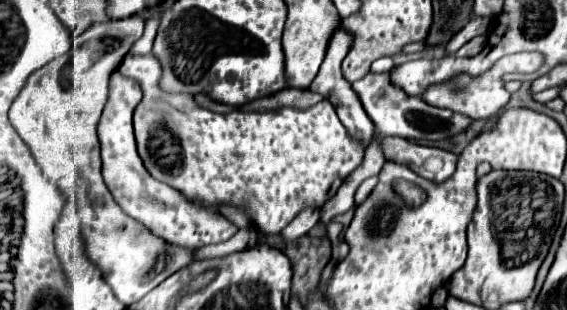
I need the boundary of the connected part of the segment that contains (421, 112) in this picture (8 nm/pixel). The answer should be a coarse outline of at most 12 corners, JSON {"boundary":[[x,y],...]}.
{"boundary":[[389,74],[353,82],[377,138],[445,140],[475,120],[407,96]]}

